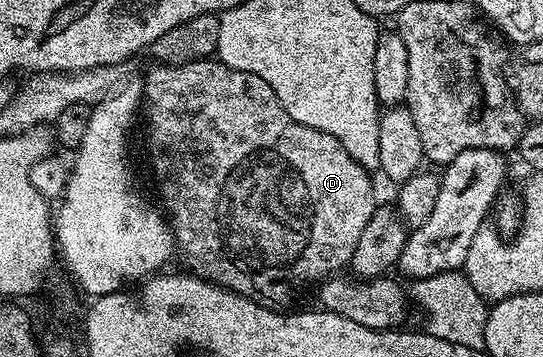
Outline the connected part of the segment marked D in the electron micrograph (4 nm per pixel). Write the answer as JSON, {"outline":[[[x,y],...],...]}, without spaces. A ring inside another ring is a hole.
{"outline":[[[208,60],[206,62],[190,62],[184,66],[164,66],[162,64],[152,65],[152,70],[147,74],[147,82],[142,83],[143,87],[143,104],[141,107],[141,118],[147,121],[147,150],[151,153],[151,166],[155,169],[155,174],[163,183],[159,186],[159,194],[163,197],[163,202],[167,205],[165,209],[166,217],[169,219],[171,233],[175,236],[175,245],[177,247],[178,257],[183,257],[183,262],[188,271],[194,277],[212,282],[214,286],[220,286],[223,290],[232,290],[235,294],[240,294],[242,298],[248,298],[250,302],[255,302],[258,306],[264,306],[270,310],[282,311],[295,297],[298,296],[299,290],[303,290],[306,286],[314,287],[316,284],[322,283],[324,280],[338,275],[339,270],[350,263],[353,252],[357,248],[357,240],[361,240],[361,231],[364,230],[365,224],[369,224],[369,216],[373,216],[373,212],[377,208],[375,202],[375,186],[371,183],[372,175],[361,164],[357,164],[357,160],[353,160],[353,156],[349,156],[349,152],[345,152],[345,148],[333,136],[329,136],[325,132],[321,132],[317,128],[309,128],[305,124],[301,124],[297,120],[293,120],[293,116],[289,116],[289,112],[285,112],[285,108],[281,104],[281,100],[277,100],[277,92],[273,92],[273,88],[269,88],[269,84],[265,80],[261,80],[261,76],[253,76],[253,72],[241,72],[237,68],[229,68],[224,62],[218,60]]]}

